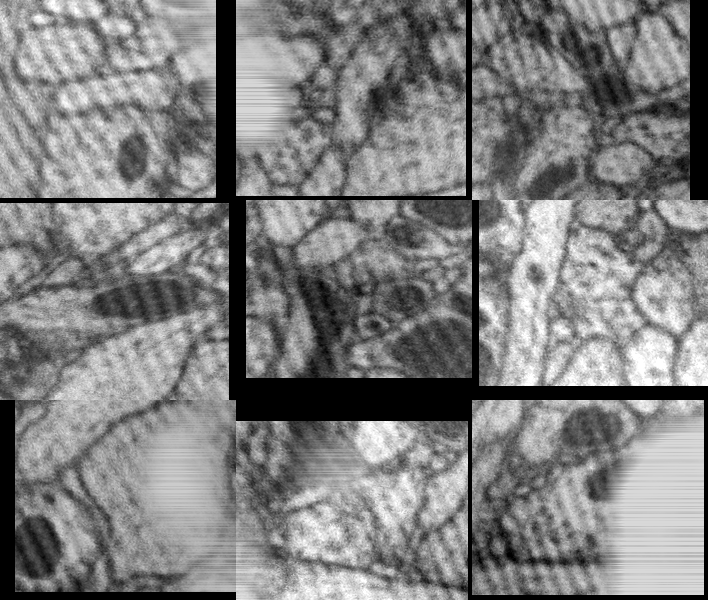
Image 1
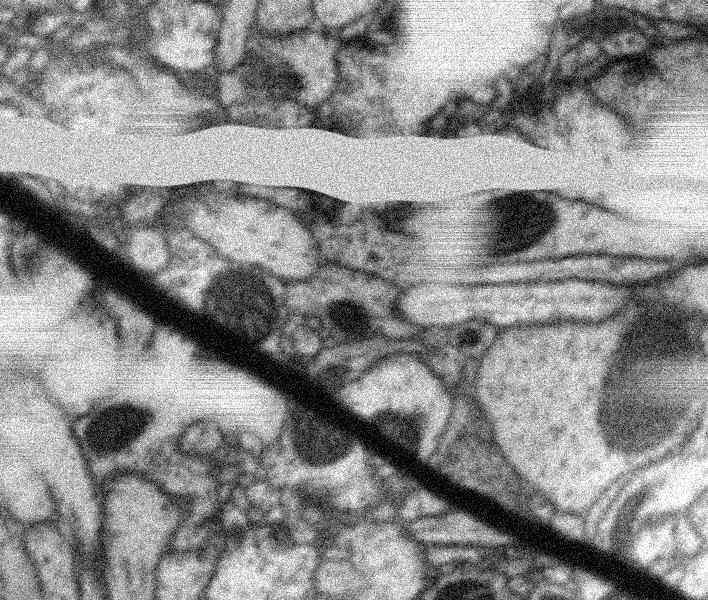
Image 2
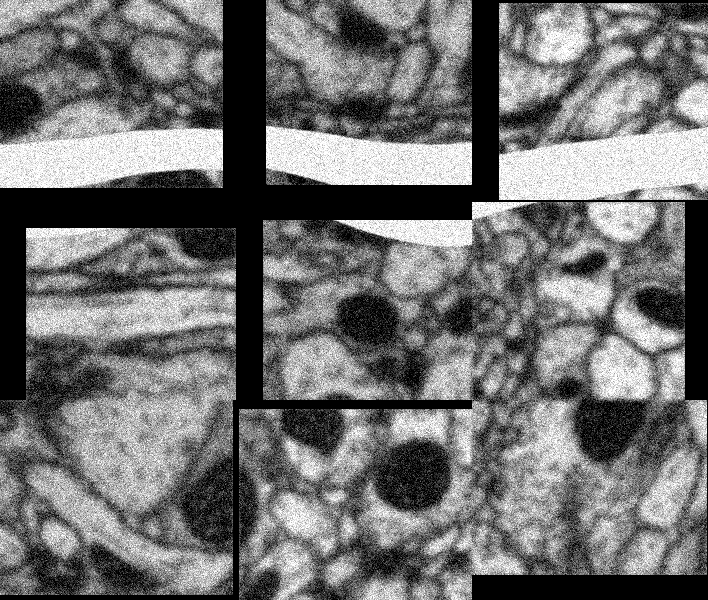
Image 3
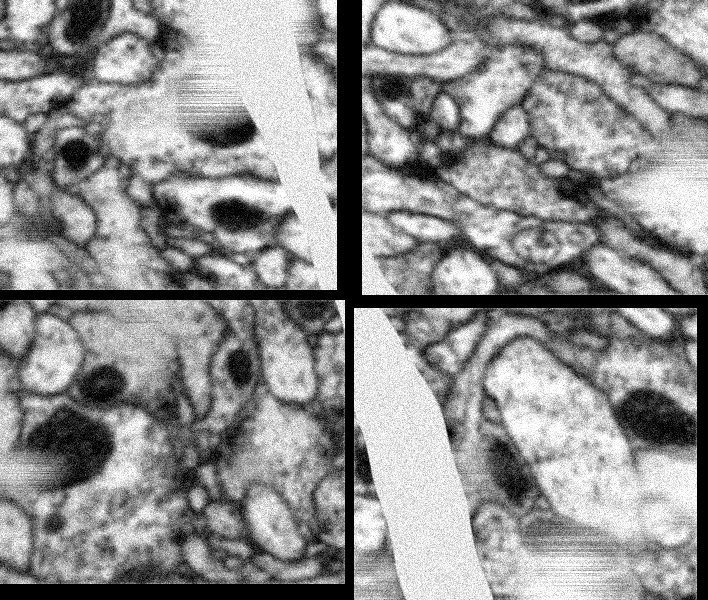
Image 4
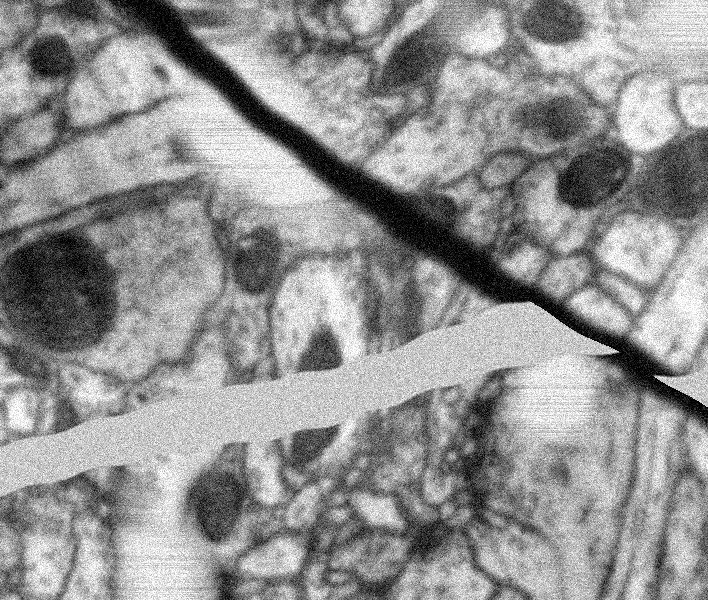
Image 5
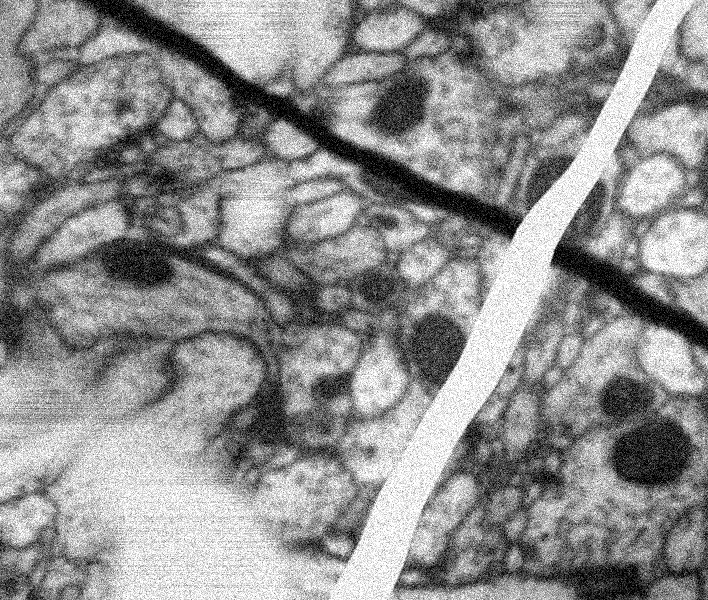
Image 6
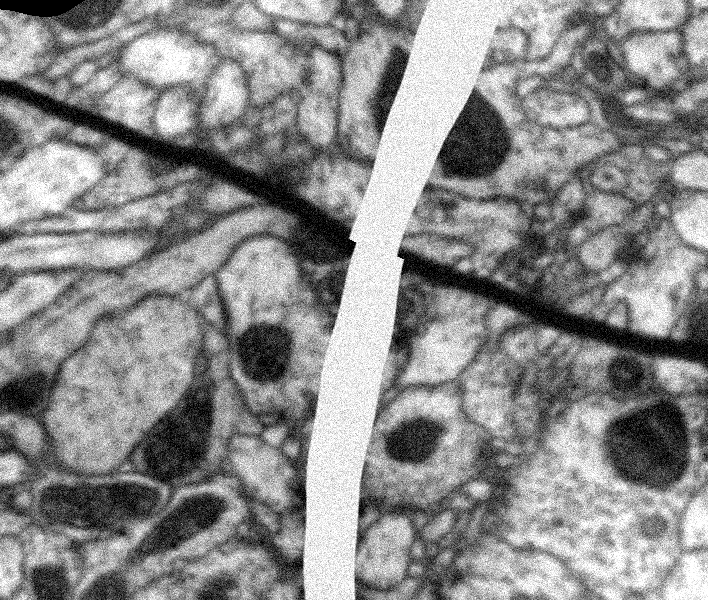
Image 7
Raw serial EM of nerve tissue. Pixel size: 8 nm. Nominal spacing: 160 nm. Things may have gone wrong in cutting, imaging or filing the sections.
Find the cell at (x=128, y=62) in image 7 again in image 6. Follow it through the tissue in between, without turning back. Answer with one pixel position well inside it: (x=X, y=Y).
(x=210, y=87)

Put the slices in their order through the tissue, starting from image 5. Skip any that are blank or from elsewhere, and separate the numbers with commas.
5, 2, 3, 7, 4, 6, 1

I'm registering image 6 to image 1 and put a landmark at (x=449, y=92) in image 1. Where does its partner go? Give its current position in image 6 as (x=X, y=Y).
(x=388, y=93)

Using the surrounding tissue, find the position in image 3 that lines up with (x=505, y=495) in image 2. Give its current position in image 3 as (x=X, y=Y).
(x=190, y=471)

